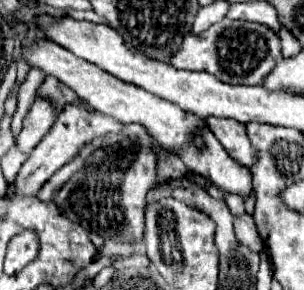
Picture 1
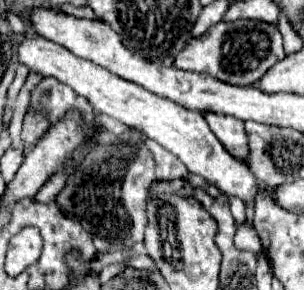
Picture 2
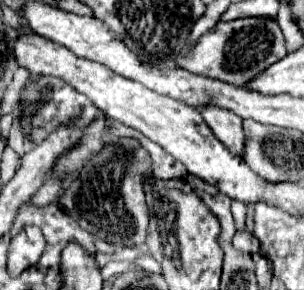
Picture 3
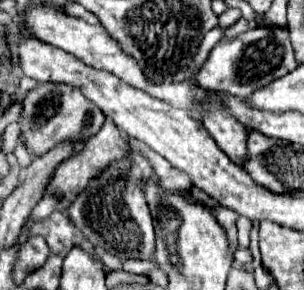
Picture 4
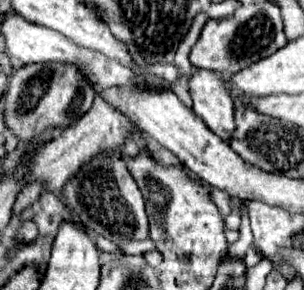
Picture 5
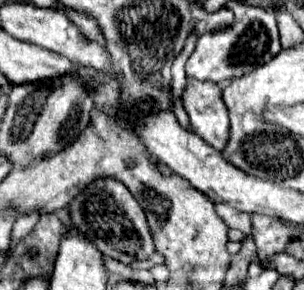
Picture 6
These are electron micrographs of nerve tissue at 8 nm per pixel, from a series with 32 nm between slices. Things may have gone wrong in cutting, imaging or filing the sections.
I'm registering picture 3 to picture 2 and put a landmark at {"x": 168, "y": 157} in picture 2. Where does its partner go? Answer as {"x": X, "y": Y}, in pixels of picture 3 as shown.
{"x": 168, "y": 157}

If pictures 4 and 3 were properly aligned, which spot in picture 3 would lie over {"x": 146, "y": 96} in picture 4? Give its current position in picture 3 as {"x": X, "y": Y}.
{"x": 138, "y": 85}

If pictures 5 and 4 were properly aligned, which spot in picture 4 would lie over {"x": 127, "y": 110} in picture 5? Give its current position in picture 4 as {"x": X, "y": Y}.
{"x": 138, "y": 130}

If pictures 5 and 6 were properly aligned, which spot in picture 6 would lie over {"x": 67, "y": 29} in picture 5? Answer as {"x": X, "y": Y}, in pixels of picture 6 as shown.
{"x": 61, "y": 48}

